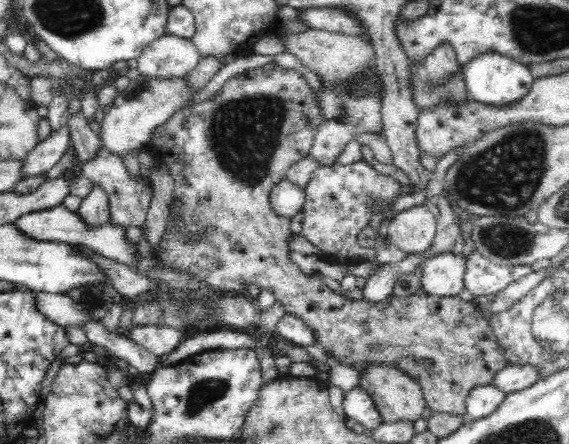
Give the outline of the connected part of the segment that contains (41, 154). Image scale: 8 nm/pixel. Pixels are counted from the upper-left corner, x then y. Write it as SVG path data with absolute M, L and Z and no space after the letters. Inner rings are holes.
M63 126L46 140L39 142L22 161L20 179L44 175L64 156L70 144L69 127Z

